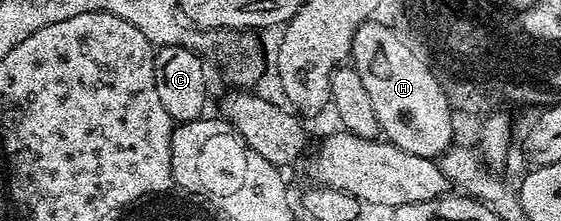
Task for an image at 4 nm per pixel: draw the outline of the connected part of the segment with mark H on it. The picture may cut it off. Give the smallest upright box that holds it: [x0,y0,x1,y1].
[349,23,455,161]

